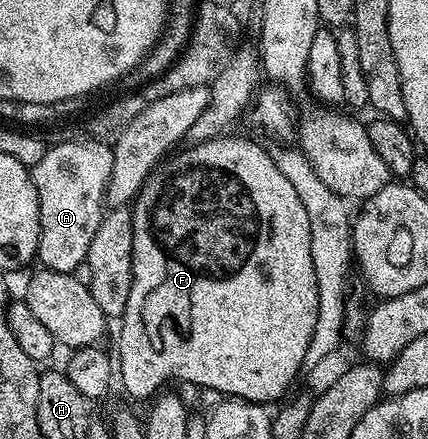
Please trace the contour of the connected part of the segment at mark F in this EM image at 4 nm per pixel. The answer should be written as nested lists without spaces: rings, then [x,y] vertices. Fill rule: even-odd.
[[[229,137],[207,139],[196,146],[180,149],[174,156],[168,157],[151,171],[150,178],[139,189],[139,194],[130,207],[133,216],[133,284],[129,300],[125,304],[125,312],[118,323],[120,326],[117,378],[118,381],[123,381],[123,390],[131,398],[150,399],[166,387],[163,386],[166,382],[176,378],[177,381],[188,382],[191,386],[204,386],[207,390],[216,390],[219,396],[271,404],[274,398],[281,397],[290,388],[295,377],[300,377],[305,350],[312,339],[318,312],[316,273],[313,272],[312,253],[309,248],[308,213],[305,212],[296,189],[285,180],[284,173],[270,158],[266,145],[258,146],[251,138]]]

